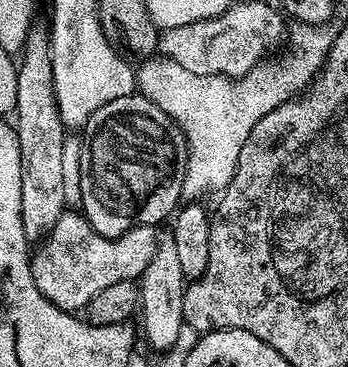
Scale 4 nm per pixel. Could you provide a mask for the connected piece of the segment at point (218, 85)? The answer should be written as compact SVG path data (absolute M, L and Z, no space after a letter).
M296 22L295 28L290 28L289 43L291 39L291 56L271 67L268 62L262 62L258 67L254 67L247 75L242 75L240 79L228 79L226 75L198 75L189 73L185 65L174 63L166 57L152 57L140 62L137 67L137 91L144 95L157 109L165 112L170 119L183 131L183 136L187 139L187 172L183 182L184 204L194 203L202 200L202 195L207 195L210 191L222 193L229 185L229 181L235 175L235 166L241 157L241 149L253 133L253 125L265 117L277 105L285 101L296 98L300 93L307 90L312 79L323 70L323 63L327 60L327 54L331 48L332 32L326 26L320 25L310 27L307 23Z

